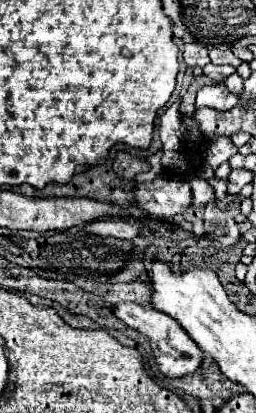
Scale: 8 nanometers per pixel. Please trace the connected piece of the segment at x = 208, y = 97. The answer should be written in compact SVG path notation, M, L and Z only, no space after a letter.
M223 82L207 84L201 90L203 92L197 94L197 106L217 106L221 102L237 102L237 96L231 94Z

